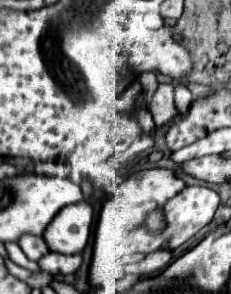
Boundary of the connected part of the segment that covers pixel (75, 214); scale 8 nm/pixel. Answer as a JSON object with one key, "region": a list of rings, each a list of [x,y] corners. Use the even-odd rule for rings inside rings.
{"region":[[[87,201],[63,207],[45,229],[49,251],[55,253],[81,253],[89,241],[93,209]]]}

